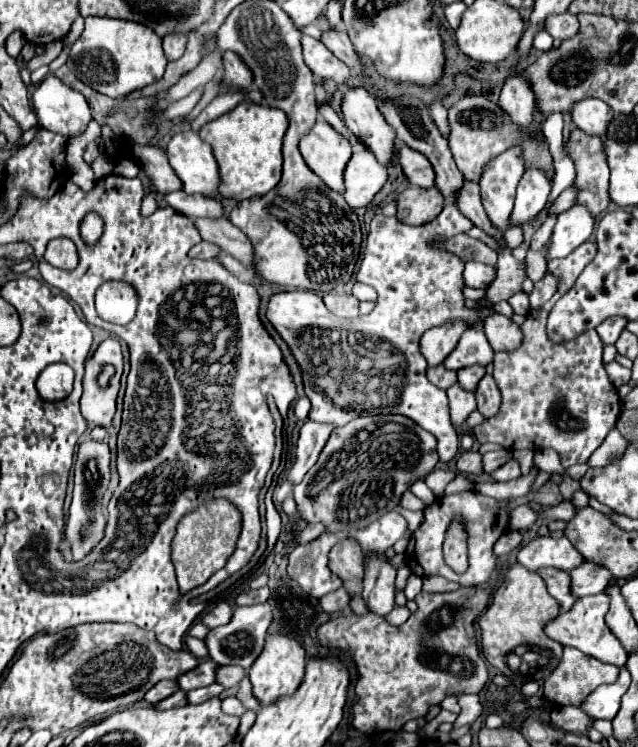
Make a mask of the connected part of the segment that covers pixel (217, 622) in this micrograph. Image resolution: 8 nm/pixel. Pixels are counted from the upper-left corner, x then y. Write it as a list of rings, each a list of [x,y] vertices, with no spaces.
[[[221,600],[217,602],[211,610],[207,610],[203,616],[201,616],[201,622],[207,626],[207,628],[217,628],[217,626],[223,626],[227,624],[227,620],[231,620],[231,606]]]

